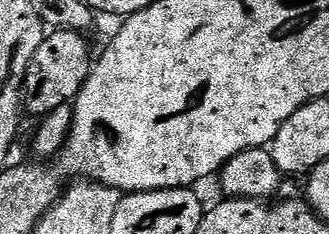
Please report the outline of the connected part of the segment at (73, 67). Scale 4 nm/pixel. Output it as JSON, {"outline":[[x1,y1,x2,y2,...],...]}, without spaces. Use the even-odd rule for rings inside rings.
{"outline":[[53,29,46,34,39,49,35,49,35,57,31,57,25,74,23,107,28,114,30,111,36,117,44,117,55,109,70,106,76,100,87,81,91,66,89,43,85,38,80,31]]}

